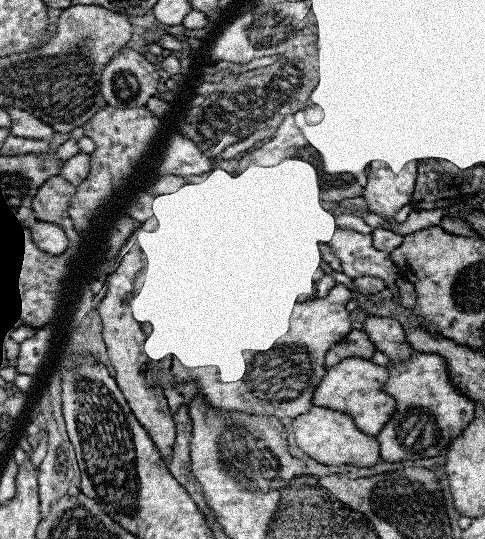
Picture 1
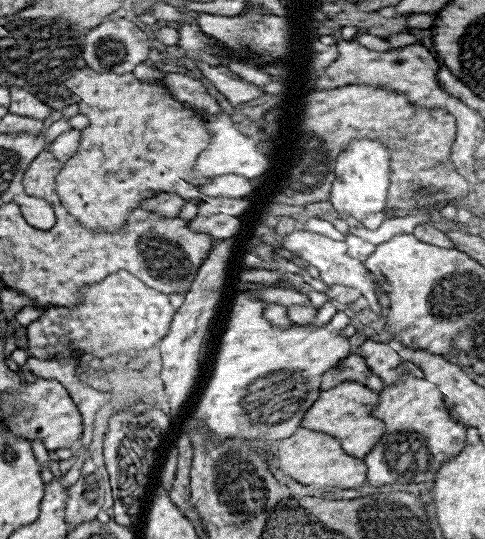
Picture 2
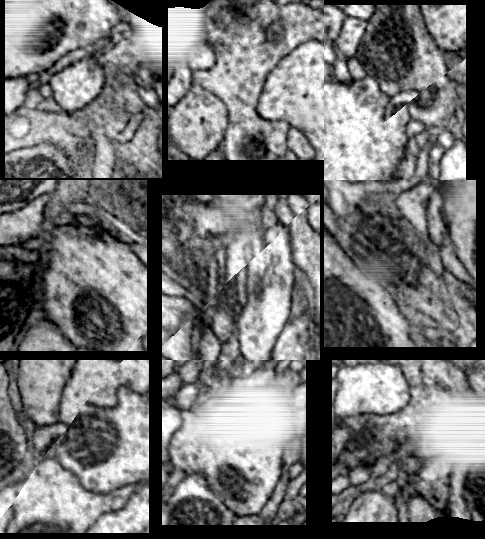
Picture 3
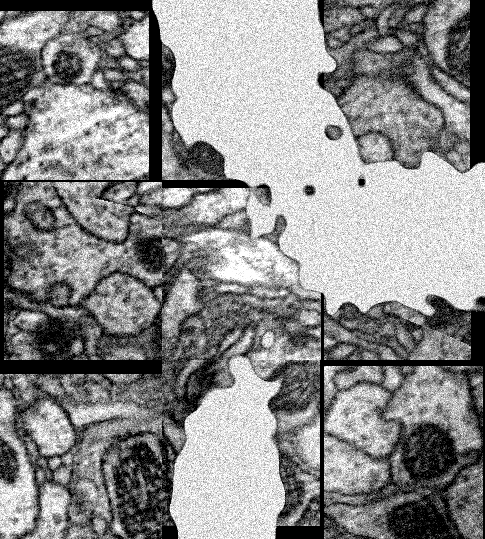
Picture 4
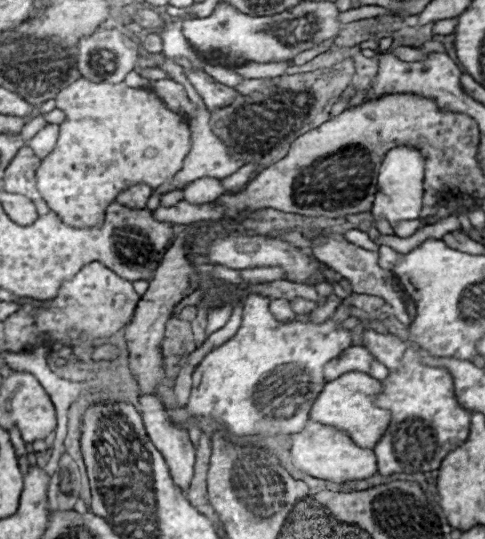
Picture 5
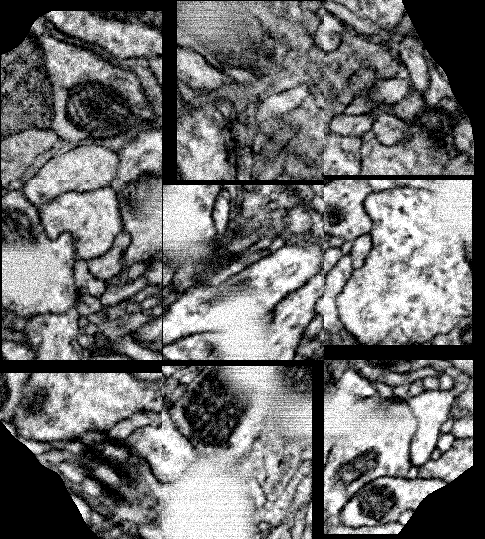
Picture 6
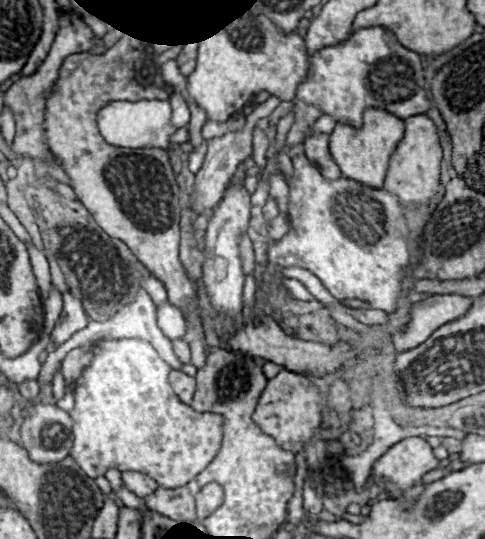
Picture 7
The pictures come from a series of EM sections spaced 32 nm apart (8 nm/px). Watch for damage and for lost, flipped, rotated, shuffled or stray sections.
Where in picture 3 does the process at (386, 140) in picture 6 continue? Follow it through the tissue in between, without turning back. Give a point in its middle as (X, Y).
(200, 56)

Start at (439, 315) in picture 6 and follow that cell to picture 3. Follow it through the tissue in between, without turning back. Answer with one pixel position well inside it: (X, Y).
(330, 138)

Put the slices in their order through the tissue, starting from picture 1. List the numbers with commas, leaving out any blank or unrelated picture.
1, 2, 5, 7, 4, 3, 6

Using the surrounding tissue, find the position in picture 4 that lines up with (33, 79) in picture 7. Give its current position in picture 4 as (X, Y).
(424, 77)

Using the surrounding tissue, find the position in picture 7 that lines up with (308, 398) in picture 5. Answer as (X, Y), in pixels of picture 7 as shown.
(362, 189)

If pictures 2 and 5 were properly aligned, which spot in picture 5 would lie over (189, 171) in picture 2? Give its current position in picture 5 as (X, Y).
(177, 177)

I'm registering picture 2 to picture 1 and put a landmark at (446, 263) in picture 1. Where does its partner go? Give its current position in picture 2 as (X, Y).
(421, 273)

